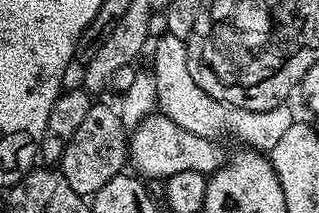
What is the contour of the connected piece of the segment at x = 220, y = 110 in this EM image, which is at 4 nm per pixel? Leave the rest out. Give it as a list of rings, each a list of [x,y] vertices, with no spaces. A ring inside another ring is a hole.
[[[167,32],[161,35],[152,46],[154,58],[150,70],[155,78],[157,109],[172,122],[198,137],[220,140],[221,137],[236,136],[247,147],[257,151],[269,152],[283,137],[285,131],[296,121],[287,103],[282,103],[268,111],[242,110],[224,105],[198,87],[189,72],[187,41],[175,38]]]

